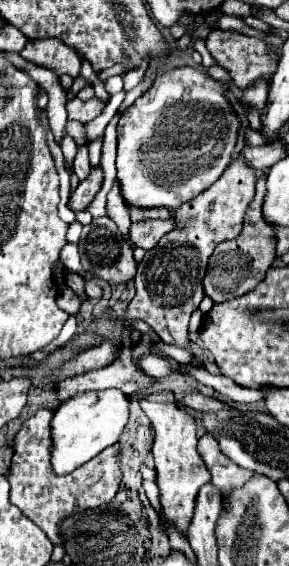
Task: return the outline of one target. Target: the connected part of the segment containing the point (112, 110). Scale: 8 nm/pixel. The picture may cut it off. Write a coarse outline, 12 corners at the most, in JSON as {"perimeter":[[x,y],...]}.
{"perimeter":[[125,91],[113,95],[99,117],[85,125],[89,141],[103,135],[117,113]]}

